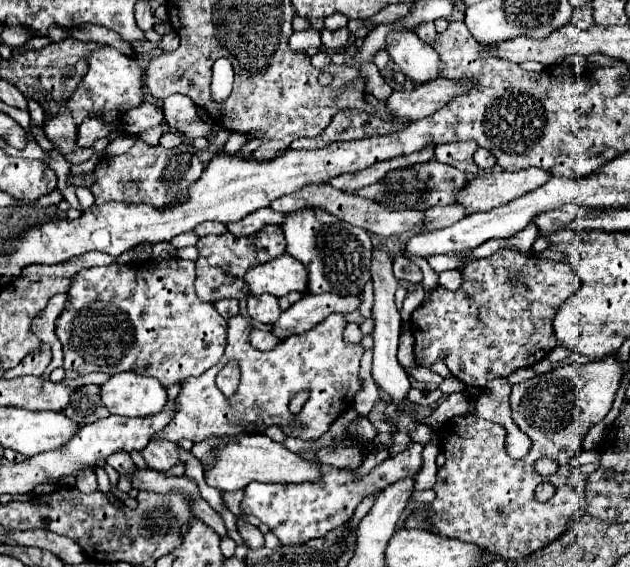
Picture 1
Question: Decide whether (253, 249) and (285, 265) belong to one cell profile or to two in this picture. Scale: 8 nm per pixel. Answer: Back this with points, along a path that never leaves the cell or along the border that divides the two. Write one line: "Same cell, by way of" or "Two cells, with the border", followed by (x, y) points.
Two cells, with the border (250, 294), (248, 283), (245, 281), (244, 276), (253, 267), (269, 263), (269, 261), (280, 257), (286, 252)

